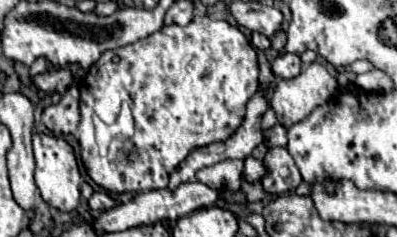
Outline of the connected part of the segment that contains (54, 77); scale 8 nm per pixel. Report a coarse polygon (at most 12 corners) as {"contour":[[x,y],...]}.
{"contour":[[52,68],[32,78],[50,94],[64,94],[72,84],[70,68]]}

